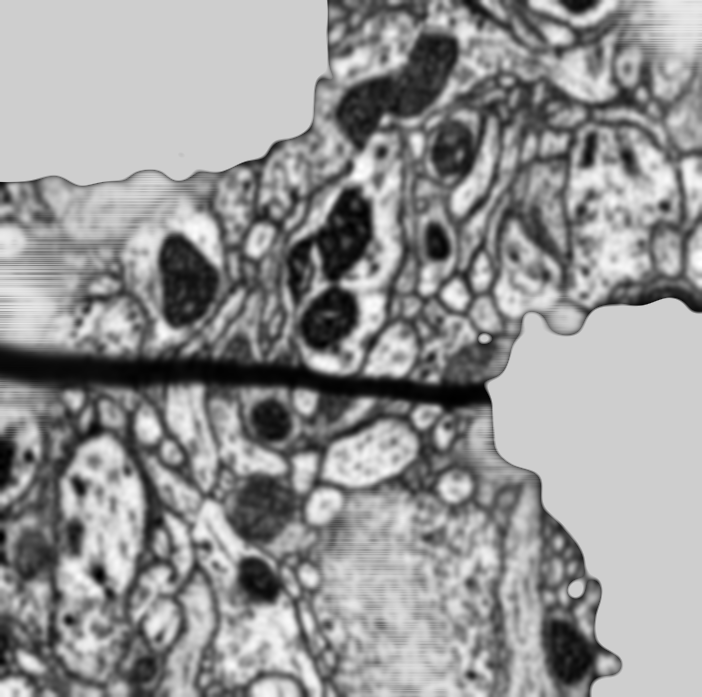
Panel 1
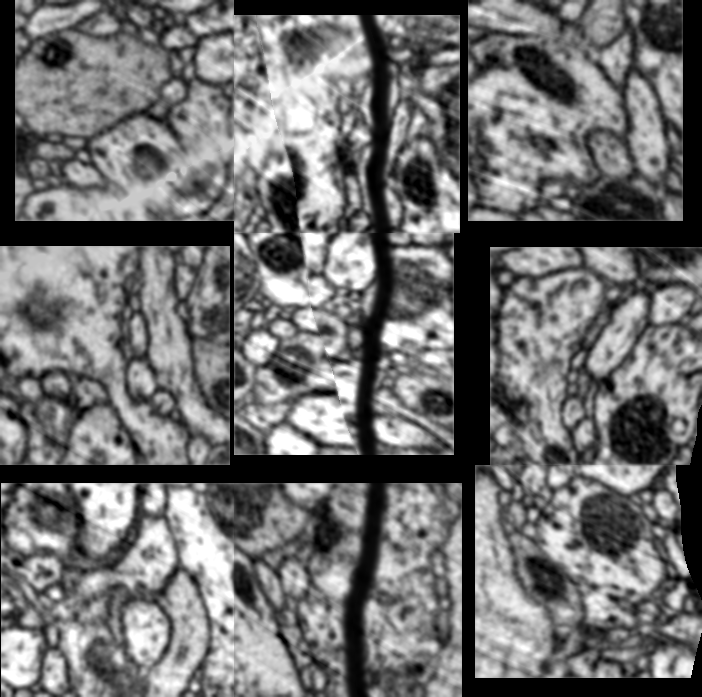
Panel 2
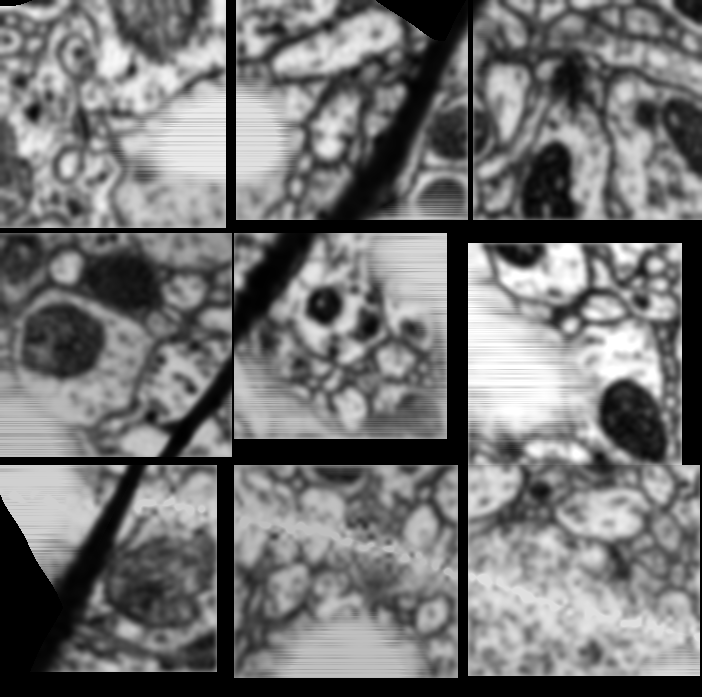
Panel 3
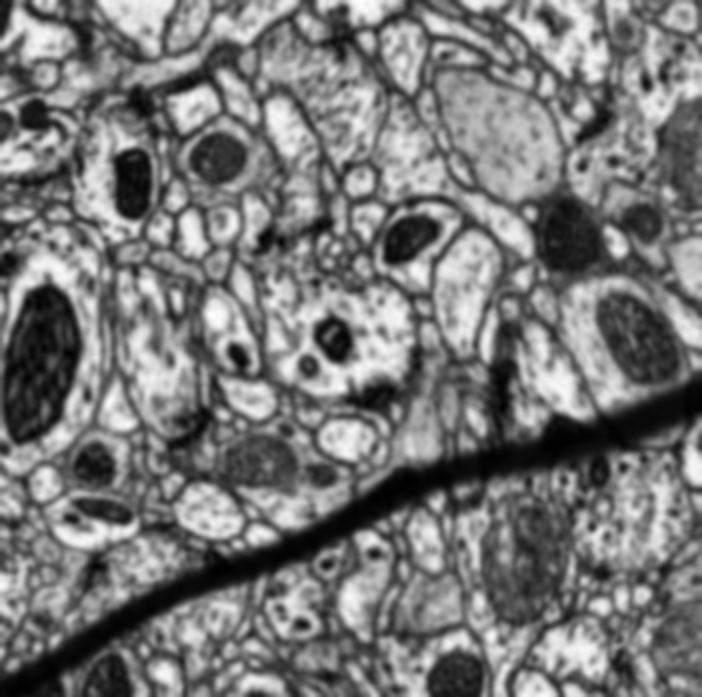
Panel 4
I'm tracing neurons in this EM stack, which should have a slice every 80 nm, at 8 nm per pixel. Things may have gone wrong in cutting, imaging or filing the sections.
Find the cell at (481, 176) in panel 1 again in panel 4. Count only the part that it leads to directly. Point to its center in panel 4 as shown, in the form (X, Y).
(191, 108)

